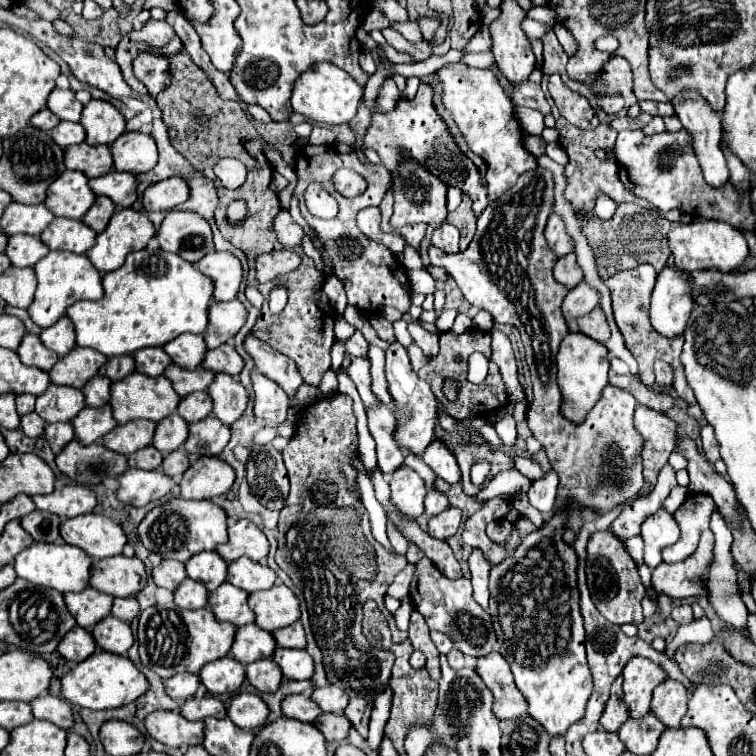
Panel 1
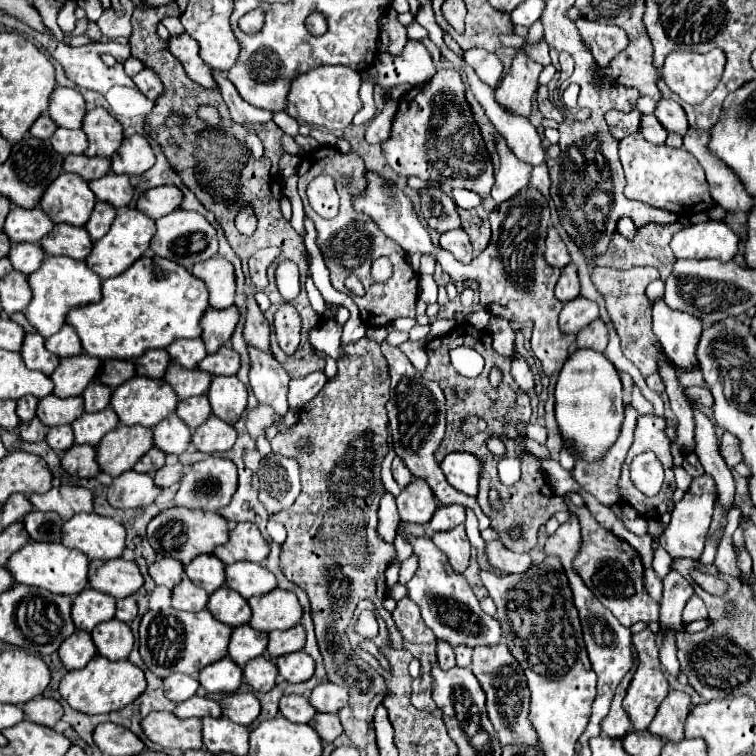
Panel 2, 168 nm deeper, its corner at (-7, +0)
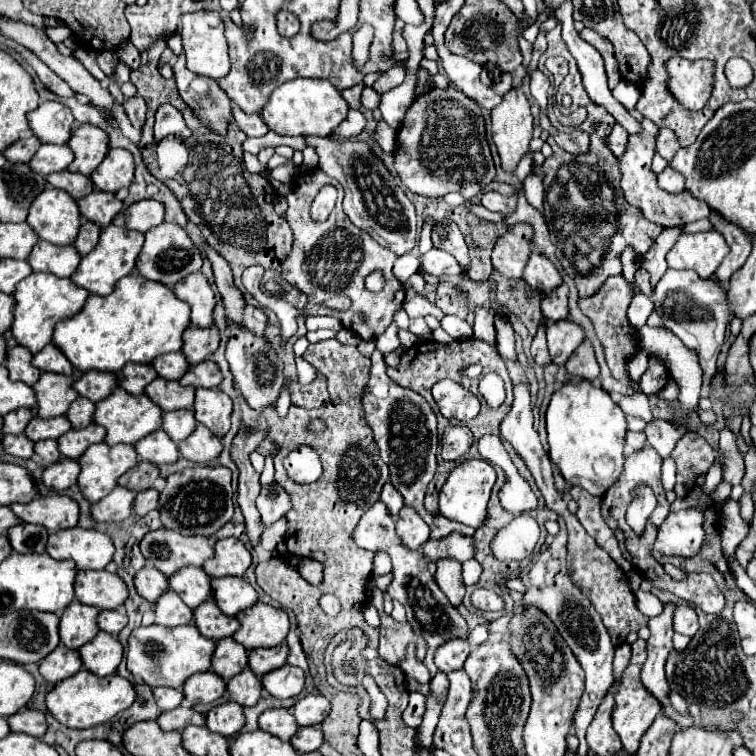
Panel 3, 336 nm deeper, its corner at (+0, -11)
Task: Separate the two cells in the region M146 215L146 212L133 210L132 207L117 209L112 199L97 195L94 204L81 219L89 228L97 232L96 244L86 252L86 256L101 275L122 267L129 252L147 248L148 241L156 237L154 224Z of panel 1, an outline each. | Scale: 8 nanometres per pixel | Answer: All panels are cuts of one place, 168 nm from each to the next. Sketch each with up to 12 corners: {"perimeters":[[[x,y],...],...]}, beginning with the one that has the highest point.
{"perimeters":[[[97,195],[81,219],[100,234],[117,207],[107,196]],[[121,208],[86,256],[101,275],[147,248],[157,232],[146,212]]]}

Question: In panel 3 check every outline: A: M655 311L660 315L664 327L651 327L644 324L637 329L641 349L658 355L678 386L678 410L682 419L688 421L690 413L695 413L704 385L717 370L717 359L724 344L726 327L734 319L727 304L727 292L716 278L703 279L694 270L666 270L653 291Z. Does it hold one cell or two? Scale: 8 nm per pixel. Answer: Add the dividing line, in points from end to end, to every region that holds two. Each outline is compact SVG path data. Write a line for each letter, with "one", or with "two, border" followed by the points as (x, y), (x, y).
A: two, border (664, 327), (677, 336), (697, 356), (702, 371)

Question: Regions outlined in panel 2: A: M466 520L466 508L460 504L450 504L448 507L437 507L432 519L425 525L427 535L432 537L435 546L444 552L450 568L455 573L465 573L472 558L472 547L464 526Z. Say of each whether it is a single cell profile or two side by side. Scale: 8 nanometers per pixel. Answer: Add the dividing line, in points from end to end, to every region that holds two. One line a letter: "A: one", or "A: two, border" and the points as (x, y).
A: two, border (463, 524), (459, 523), (451, 530), (436, 531), (431, 536)

